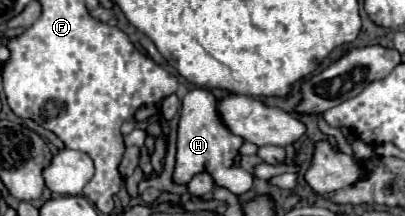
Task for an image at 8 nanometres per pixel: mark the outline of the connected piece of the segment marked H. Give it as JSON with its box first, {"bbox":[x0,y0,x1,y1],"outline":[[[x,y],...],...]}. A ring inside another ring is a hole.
{"bbox":[174,89,254,195],"outline":[[[190,89],[182,99],[180,123],[178,123],[178,155],[176,155],[176,171],[174,179],[178,183],[188,183],[196,173],[208,171],[216,185],[226,187],[234,195],[244,195],[250,187],[254,177],[244,171],[242,167],[234,167],[232,159],[238,155],[244,139],[234,135],[222,121],[218,113],[218,101],[208,89]]]}

